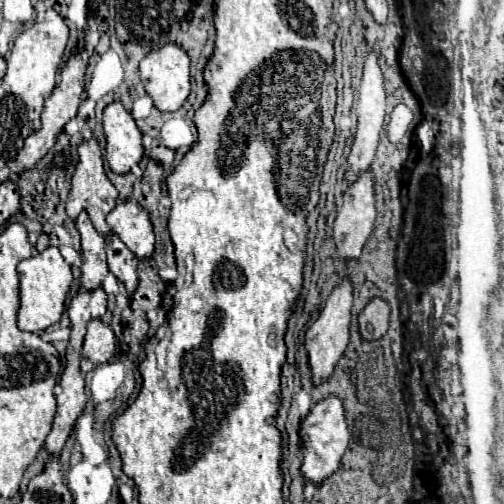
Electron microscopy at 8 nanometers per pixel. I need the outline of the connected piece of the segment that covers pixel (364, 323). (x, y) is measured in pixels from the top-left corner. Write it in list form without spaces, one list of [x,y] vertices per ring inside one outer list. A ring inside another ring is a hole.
[[[373,298],[359,314],[359,332],[365,340],[381,338],[389,328],[389,304],[383,298]]]

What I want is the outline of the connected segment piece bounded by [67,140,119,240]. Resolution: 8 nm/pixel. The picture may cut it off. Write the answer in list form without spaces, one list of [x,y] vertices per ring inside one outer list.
[[[89,140],[89,142],[81,142],[79,144],[79,164],[75,168],[75,174],[73,174],[73,180],[71,180],[71,192],[69,192],[69,198],[67,198],[67,216],[69,218],[77,218],[83,210],[89,214],[95,230],[105,236],[105,240],[111,238],[111,228],[105,224],[105,216],[117,206],[117,200],[119,200],[119,192],[117,188],[109,182],[109,178],[105,176],[105,170],[103,170],[103,156],[101,156],[101,150],[99,150],[99,144],[97,140]]]

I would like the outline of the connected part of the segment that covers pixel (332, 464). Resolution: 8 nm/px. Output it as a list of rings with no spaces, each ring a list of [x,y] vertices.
[[[327,396],[323,400],[319,400],[317,404],[313,404],[313,408],[309,410],[309,414],[303,418],[301,422],[301,430],[299,436],[305,440],[303,446],[303,466],[301,472],[303,476],[313,482],[313,484],[321,484],[327,476],[331,476],[341,462],[341,456],[347,450],[349,444],[349,430],[347,430],[347,422],[345,422],[345,408],[341,398],[337,396]]]

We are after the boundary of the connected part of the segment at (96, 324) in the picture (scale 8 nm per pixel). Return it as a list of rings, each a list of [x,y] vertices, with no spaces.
[[[91,320],[87,326],[87,336],[81,352],[81,372],[87,374],[99,364],[109,362],[115,356],[117,338],[111,326],[103,324],[101,320]]]

